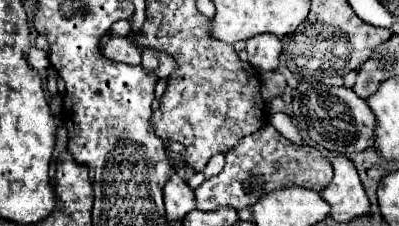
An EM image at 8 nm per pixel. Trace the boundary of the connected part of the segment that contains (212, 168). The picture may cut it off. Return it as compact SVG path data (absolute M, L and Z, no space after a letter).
M218 152L218 154L214 154L214 156L210 158L210 162L206 164L206 168L204 168L204 176L206 176L206 178L216 176L222 168L224 168L224 152Z

